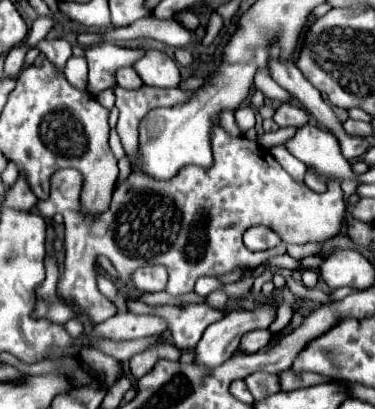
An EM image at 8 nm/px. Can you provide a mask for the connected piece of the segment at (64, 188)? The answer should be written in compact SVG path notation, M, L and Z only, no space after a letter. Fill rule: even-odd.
M221 125L213 131L211 147L215 157L211 169L187 167L169 181L155 181L143 173L131 173L115 187L109 209L97 217L79 213L83 179L77 169L59 169L59 173L51 175L49 199L39 201L37 209L43 217L53 217L55 213L65 217L65 271L59 281L59 291L67 301L71 297L93 323L103 323L117 309L99 293L93 271L95 257L89 253L103 253L127 289L135 289L131 279L135 269L163 265L169 273L165 291L181 297L191 293L195 281L203 275L221 277L235 269L253 269L281 255L287 243L327 241L341 231L345 205L339 181L327 181L329 189L319 195L295 183L269 149L245 137L227 135ZM253 225L271 227L283 243L269 251L249 251L243 243L243 233Z

